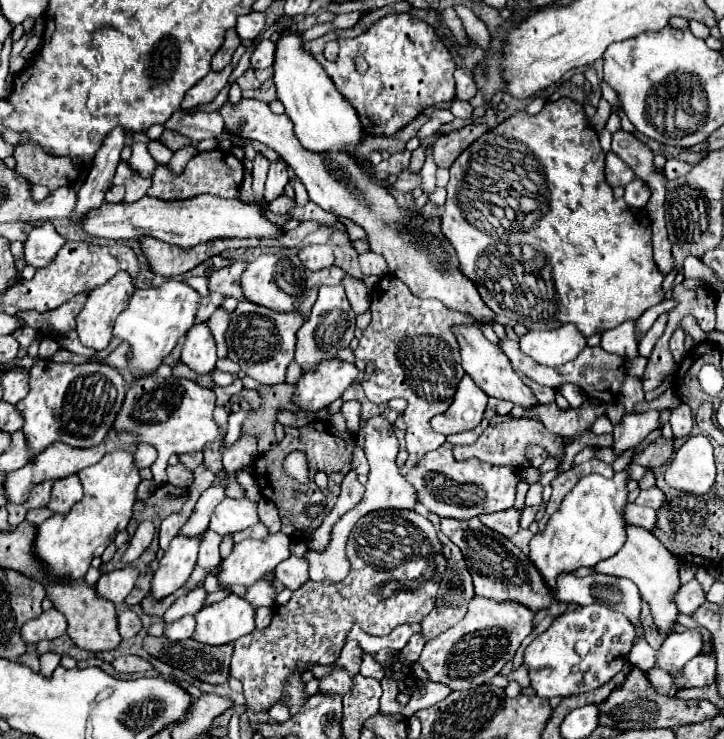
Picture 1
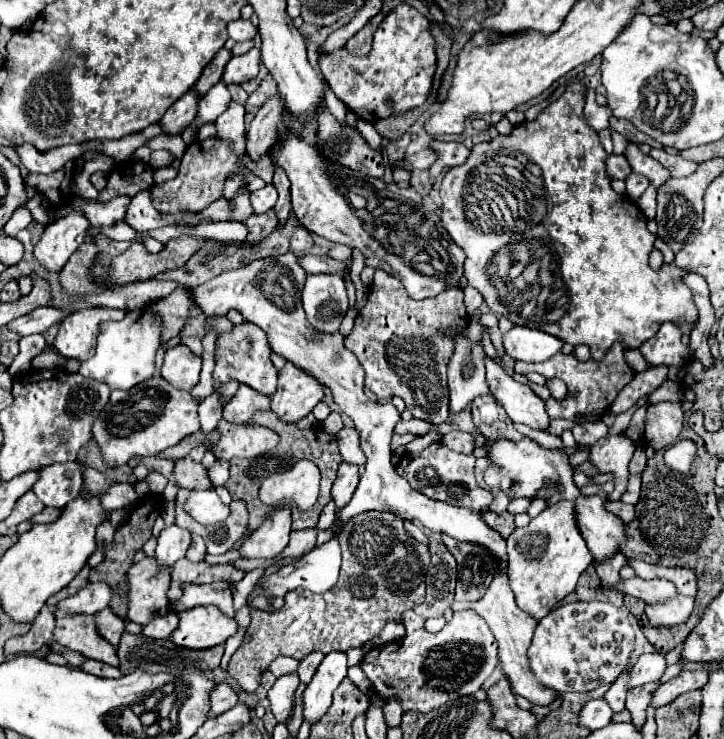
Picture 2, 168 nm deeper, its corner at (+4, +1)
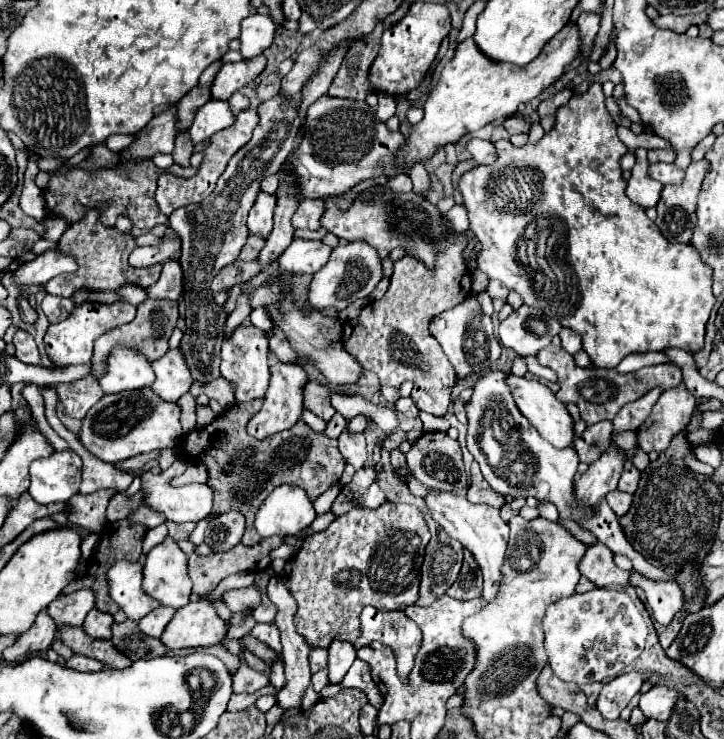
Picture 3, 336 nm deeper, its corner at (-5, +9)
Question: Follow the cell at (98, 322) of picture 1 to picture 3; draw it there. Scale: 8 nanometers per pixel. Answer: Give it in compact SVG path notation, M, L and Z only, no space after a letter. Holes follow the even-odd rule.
M117 302L111 306L83 304L83 306L75 308L65 320L51 324L47 328L47 334L43 338L45 348L47 348L47 356L53 362L53 366L57 366L57 368L71 366L71 364L87 364L89 366L91 356L93 356L93 340L111 328L129 324L133 318L135 318L135 306L131 306L129 302Z

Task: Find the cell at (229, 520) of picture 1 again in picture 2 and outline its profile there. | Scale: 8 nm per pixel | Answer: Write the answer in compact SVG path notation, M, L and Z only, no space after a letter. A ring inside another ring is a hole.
M196 490L186 502L188 514L200 524L218 524L230 516L230 506L226 506L214 490Z

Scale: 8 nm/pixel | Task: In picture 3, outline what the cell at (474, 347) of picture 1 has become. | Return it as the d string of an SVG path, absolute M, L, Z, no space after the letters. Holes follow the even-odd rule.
M509 374L507 382L509 382L509 388L511 388L511 394L515 398L517 408L537 428L537 432L543 438L547 438L555 448L567 448L567 446L573 444L573 438L575 438L573 418L569 416L567 408L555 398L555 394L547 386L543 386L537 380L525 380L525 378L519 378L519 376L513 376L513 374Z

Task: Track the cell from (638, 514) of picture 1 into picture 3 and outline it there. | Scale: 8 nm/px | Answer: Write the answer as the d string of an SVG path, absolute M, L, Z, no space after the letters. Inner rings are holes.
M613 490L613 492L607 494L607 502L609 502L611 510L617 516L623 516L629 510L629 504L633 502L633 496L631 494L625 494L625 492L619 492L619 490Z

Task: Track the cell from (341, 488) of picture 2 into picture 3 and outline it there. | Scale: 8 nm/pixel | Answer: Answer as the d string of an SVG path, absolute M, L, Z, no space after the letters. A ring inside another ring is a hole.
M343 430L337 438L339 442L339 452L347 460L347 464L355 468L363 468L367 460L367 450L365 450L365 434L351 434L349 430Z

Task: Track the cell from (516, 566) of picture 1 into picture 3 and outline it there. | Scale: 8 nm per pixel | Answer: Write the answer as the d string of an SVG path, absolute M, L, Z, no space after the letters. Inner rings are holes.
M465 550L463 568L455 580L455 584L445 592L447 596L455 600L473 600L481 596L481 572L477 570L477 564L473 562L473 556L469 556L469 550Z

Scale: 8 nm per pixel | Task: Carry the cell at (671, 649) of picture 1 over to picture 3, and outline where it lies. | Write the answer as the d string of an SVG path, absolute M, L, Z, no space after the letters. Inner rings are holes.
M627 672L613 680L609 680L597 698L597 710L605 720L617 720L621 710L631 702L631 698L641 690L643 686L643 672Z

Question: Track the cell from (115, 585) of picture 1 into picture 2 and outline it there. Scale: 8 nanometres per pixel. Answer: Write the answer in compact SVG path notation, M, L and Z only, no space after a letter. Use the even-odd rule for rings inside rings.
M90 582L86 588L76 592L74 596L58 602L58 608L72 614L96 614L108 608L112 600L114 588L106 582Z

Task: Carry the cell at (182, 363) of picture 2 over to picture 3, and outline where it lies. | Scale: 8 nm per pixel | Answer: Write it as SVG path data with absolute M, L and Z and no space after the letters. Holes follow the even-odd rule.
M167 350L163 358L153 362L155 382L151 390L163 398L165 402L177 402L193 384L191 372L185 366L185 358L181 358L181 350Z

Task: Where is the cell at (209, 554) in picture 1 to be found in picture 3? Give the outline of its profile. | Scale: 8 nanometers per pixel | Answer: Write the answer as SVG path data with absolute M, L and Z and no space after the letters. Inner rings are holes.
M169 522L167 528L169 528L171 538L175 538L175 540L185 540L187 534L195 528L195 524L193 524L193 522L183 522L183 524L173 524L173 522Z

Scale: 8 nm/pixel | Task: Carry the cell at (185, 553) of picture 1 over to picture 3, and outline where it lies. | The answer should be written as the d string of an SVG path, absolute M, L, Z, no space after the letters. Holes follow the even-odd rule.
M115 562L105 578L111 600L125 612L129 620L141 620L145 614L157 608L157 602L147 594L141 594L141 566L137 562Z

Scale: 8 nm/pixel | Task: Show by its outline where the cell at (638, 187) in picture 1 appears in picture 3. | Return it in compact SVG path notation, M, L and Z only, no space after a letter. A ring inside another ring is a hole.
M649 164L649 176L661 184L681 184L685 170L677 168L675 164Z

